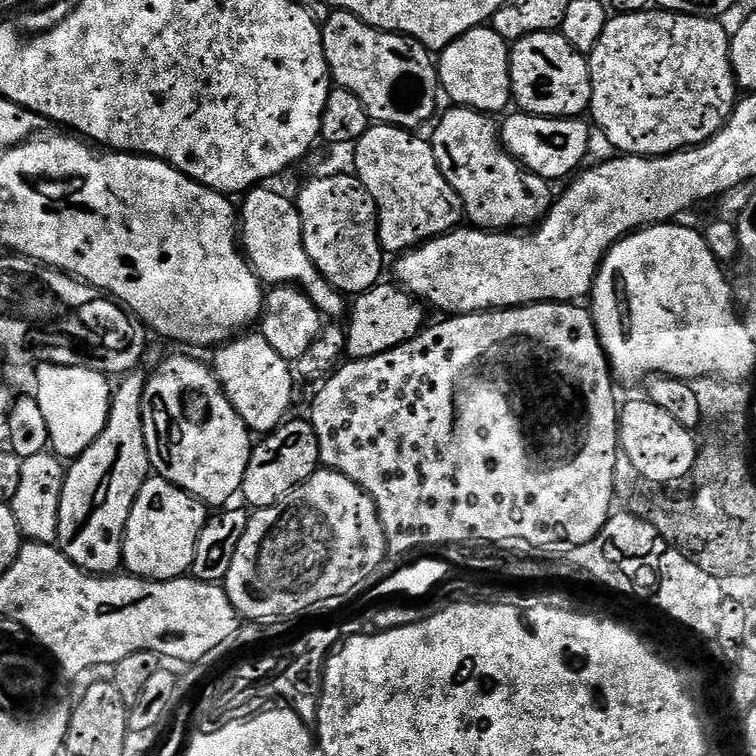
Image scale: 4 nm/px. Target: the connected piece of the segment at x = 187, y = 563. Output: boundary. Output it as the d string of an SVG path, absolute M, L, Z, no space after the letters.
M149 478L130 510L124 531L123 567L144 580L178 580L192 571L194 550L210 515L203 500L182 491L168 480Z

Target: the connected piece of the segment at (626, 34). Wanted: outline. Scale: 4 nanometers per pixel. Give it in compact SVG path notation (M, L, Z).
M649 10L638 14L616 14L609 19L606 30L602 30L602 38L598 38L598 46L587 57L590 78L592 79L592 103L590 120L597 129L604 131L604 136L616 147L617 153L626 156L668 156L671 152L681 152L684 148L694 148L704 144L712 136L718 134L728 124L738 103L738 85L736 74L732 71L732 46L729 29L724 29L719 19L707 16L683 16L677 12Z

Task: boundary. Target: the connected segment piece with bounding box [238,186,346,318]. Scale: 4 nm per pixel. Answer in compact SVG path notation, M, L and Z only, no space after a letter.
M257 186L247 193L243 197L244 200L244 209L241 207L238 212L238 240L242 245L242 251L248 263L252 266L252 271L256 273L256 276L262 281L265 285L268 286L277 286L277 285L295 285L301 291L308 296L310 302L314 304L317 310L320 312L321 317L324 318L340 318L336 316L345 315L346 304L344 308L344 300L346 301L345 293L338 291L335 286L333 286L327 278L325 278L322 273L318 270L318 266L314 266L314 262L310 258L310 254L306 254L306 246L304 245L304 235L302 234L302 218L300 217L300 212L296 209L295 203L291 199L287 200L280 192L275 192L274 189L268 188L272 186Z

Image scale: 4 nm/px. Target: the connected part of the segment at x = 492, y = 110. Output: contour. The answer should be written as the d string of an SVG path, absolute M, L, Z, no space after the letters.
M490 26L471 28L462 34L450 46L446 46L438 56L438 71L440 74L440 87L443 95L452 99L453 105L461 108L473 108L476 112L489 114L503 113L509 103L513 103L512 95L512 57L510 55L509 41L502 39Z

